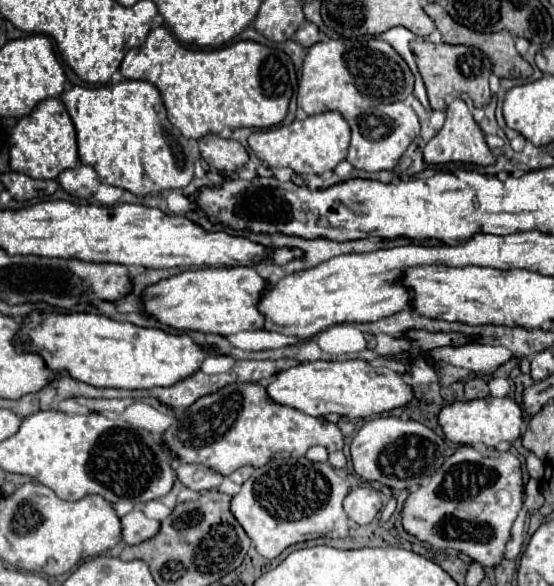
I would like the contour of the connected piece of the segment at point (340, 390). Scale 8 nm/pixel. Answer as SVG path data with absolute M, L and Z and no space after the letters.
M364 360L302 362L288 370L276 372L274 380L266 386L266 394L274 404L290 406L316 418L330 412L346 418L368 418L404 406L412 400L412 390L402 380L402 374L384 366L372 368Z

